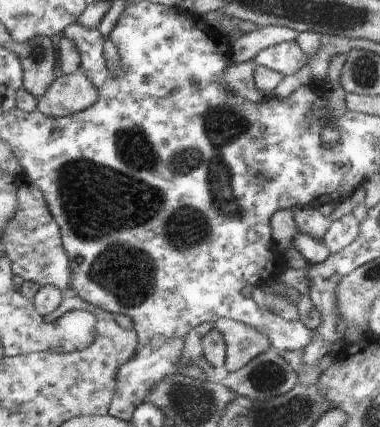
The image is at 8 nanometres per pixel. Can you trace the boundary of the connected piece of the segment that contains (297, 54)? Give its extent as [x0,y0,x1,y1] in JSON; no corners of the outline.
[253,40,310,76]

